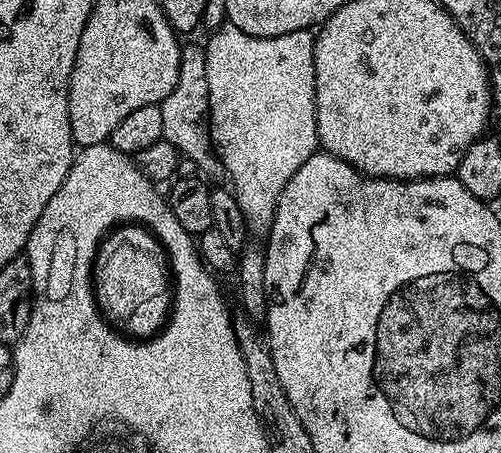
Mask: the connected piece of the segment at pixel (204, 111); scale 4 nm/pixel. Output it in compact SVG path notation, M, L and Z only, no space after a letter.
M186 44L181 51L179 80L175 90L161 102L163 111L163 139L171 142L179 153L198 167L196 172L210 188L224 188L229 181L229 172L223 167L212 148L209 133L210 87L207 82L207 63L204 46Z

